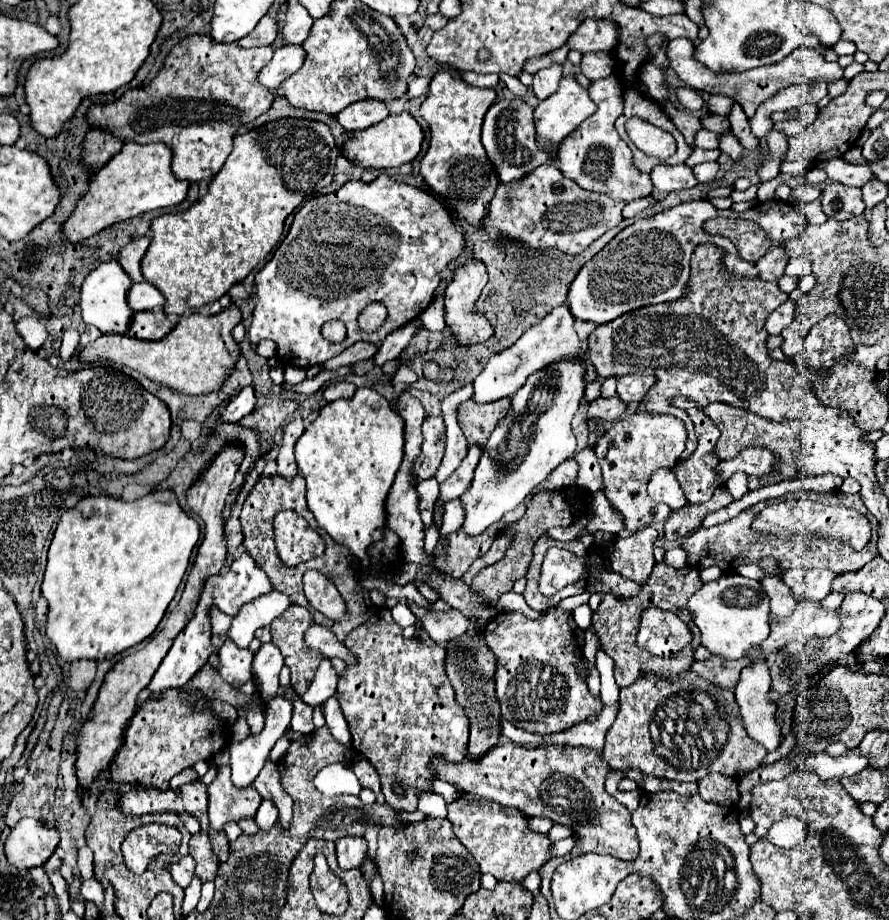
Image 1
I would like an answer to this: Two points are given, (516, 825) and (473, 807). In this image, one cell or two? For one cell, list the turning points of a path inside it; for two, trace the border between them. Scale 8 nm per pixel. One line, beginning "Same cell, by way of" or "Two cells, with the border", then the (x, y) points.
Same cell, by way of (494, 821)

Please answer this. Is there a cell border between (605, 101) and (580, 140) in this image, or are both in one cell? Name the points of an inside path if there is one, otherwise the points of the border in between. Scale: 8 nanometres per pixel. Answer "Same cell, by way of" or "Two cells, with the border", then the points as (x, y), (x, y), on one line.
Same cell, by way of (581, 142)

